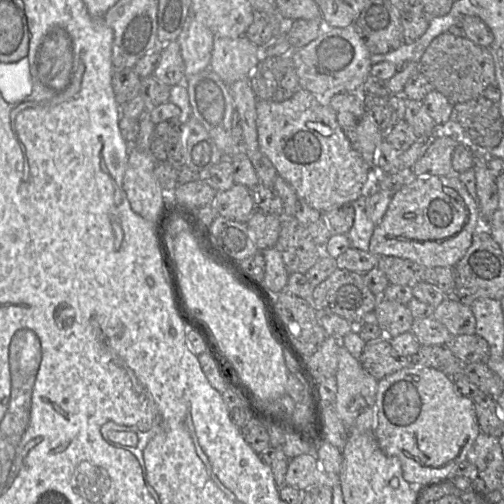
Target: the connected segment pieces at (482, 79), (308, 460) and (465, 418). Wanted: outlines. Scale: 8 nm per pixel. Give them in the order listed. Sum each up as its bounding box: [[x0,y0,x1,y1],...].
[[418,32,496,104],[285,452,340,493],[374,364,480,485]]

